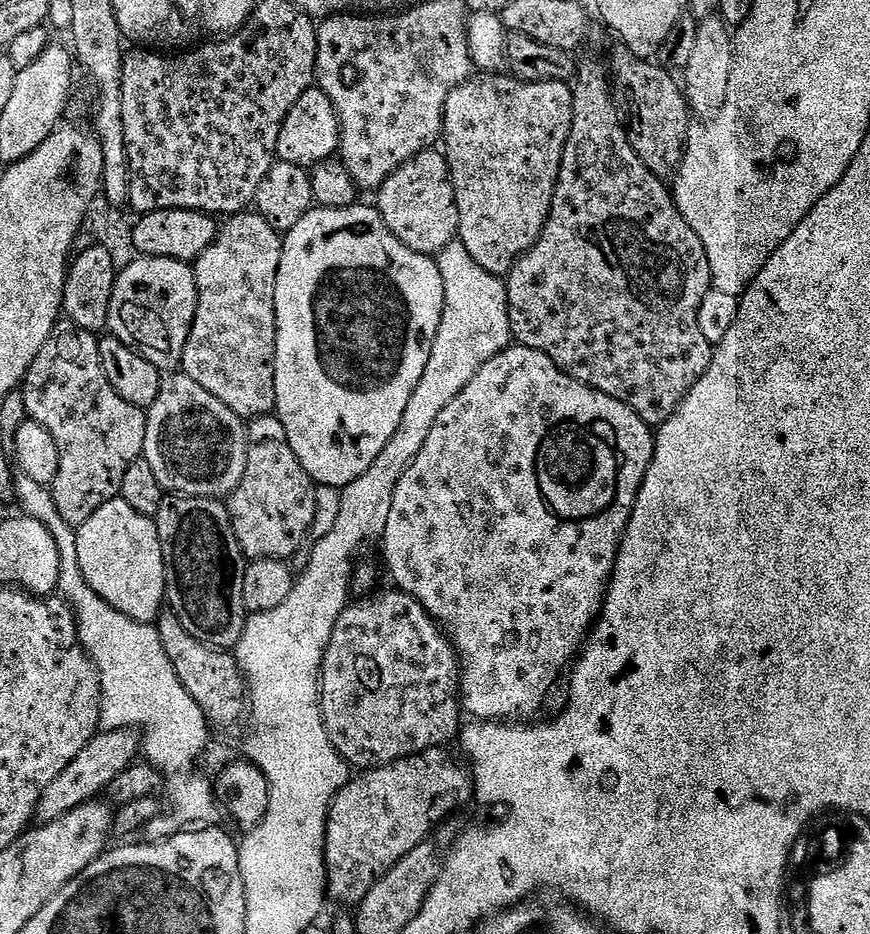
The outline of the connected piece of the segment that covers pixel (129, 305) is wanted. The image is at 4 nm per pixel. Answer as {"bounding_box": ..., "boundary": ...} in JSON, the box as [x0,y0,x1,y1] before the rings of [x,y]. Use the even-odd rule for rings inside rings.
{"bounding_box":[108,256,199,369],"boundary":[[[140,256],[133,264],[119,269],[110,302],[108,328],[111,335],[146,354],[156,368],[179,369],[196,317],[199,297],[196,269],[189,261],[169,256]]]}

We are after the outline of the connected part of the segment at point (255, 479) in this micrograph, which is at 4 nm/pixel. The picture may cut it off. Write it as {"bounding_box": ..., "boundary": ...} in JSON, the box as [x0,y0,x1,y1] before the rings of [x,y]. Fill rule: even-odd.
{"bounding_box":[227,414,317,561],"boundary":[[[275,414],[257,416],[247,425],[248,461],[242,482],[227,497],[228,513],[240,548],[249,561],[287,561],[304,544],[316,520],[317,485],[298,462],[286,434],[286,426]]]}

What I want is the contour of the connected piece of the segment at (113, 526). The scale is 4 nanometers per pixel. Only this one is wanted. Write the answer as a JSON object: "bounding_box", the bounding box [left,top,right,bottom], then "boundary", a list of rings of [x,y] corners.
{"bounding_box":[75,498,168,624],"boundary":[[[122,498],[112,499],[94,510],[80,527],[75,529],[76,553],[80,563],[80,573],[84,580],[112,608],[117,608],[123,616],[129,616],[139,624],[152,624],[161,615],[168,595],[168,579],[164,565],[164,551],[160,535],[153,517],[144,516],[134,506]]]}

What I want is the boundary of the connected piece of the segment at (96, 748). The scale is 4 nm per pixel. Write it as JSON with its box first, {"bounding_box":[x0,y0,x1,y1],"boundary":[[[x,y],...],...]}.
{"bounding_box":[35,728,141,823],"boundary":[[[110,728],[97,731],[92,741],[44,788],[36,804],[35,819],[44,823],[58,818],[80,804],[91,801],[103,788],[109,789],[114,778],[118,778],[118,774],[125,772],[137,759],[141,748],[141,737],[133,729]]]}

